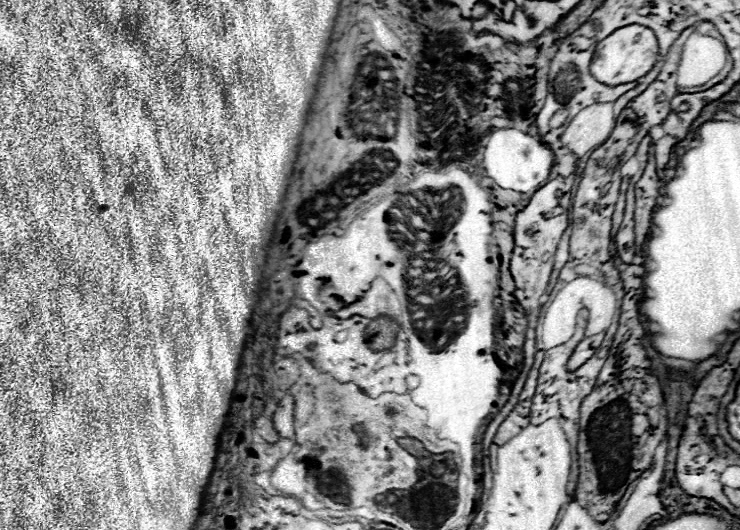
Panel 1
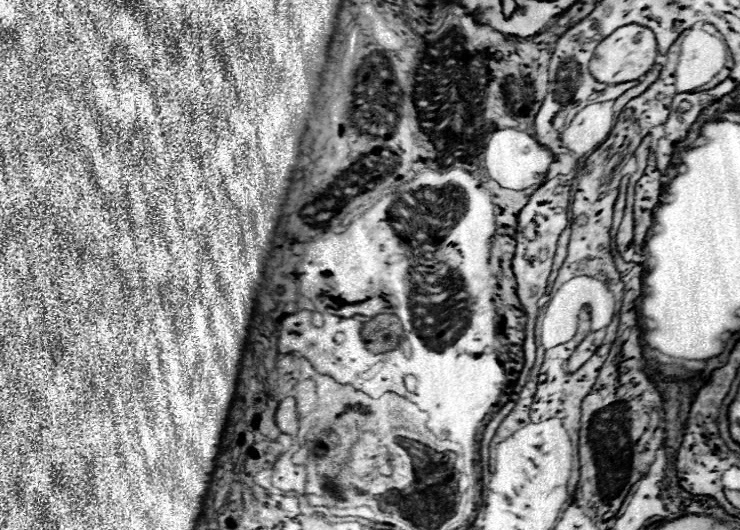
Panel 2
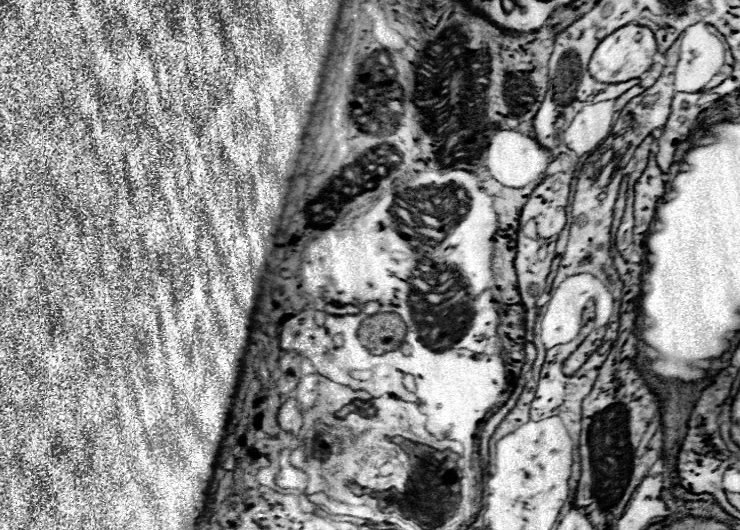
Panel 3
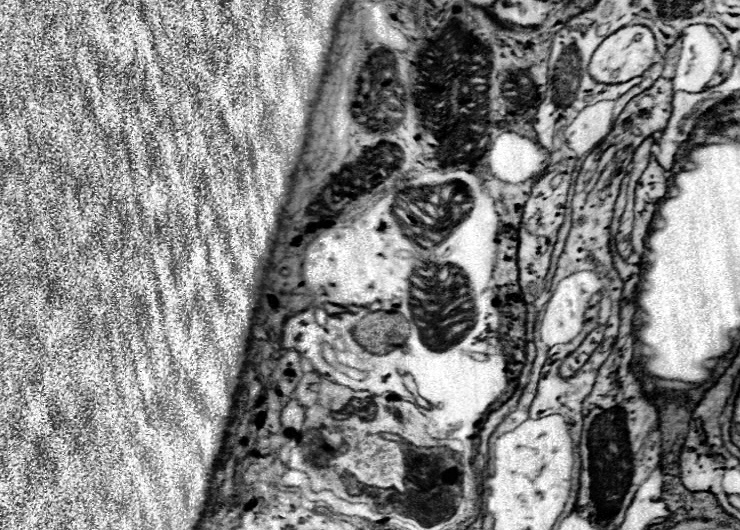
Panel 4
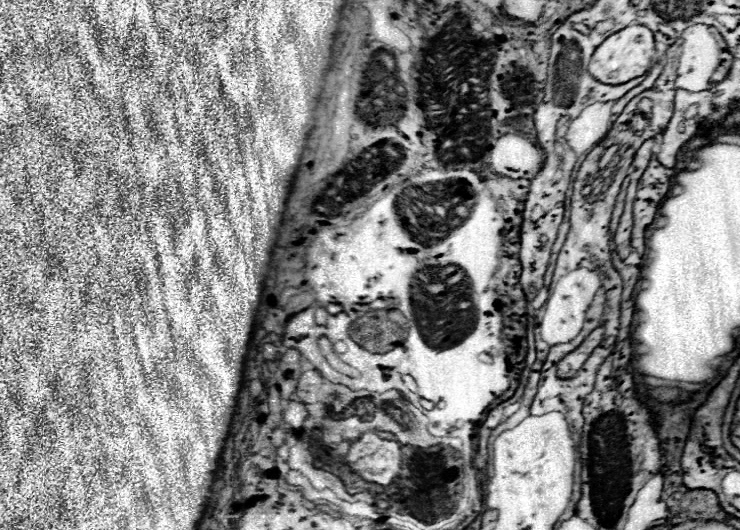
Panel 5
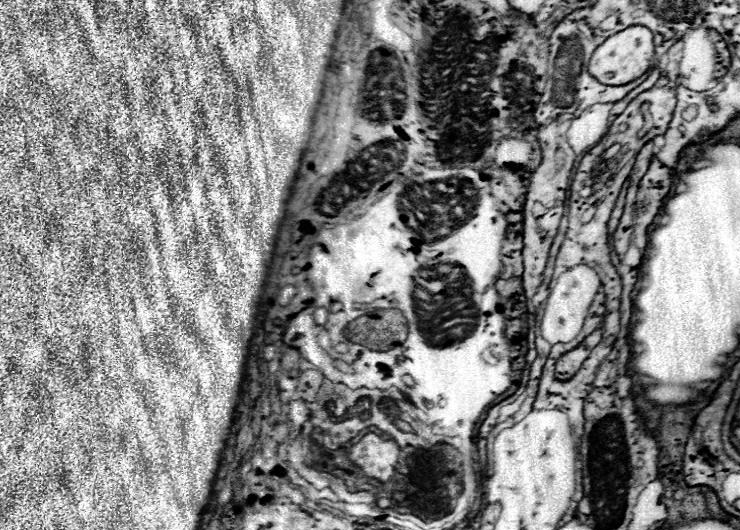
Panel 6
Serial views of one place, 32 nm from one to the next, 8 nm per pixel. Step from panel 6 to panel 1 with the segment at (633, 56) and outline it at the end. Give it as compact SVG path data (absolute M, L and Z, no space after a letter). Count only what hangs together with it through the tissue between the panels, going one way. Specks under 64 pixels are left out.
M630 24L630 26L614 30L608 38L604 38L596 44L596 52L590 62L590 72L598 82L604 82L608 86L628 84L628 82L634 82L640 76L648 74L654 68L654 64L658 62L658 56L660 56L658 40L656 40L654 32L646 26Z

